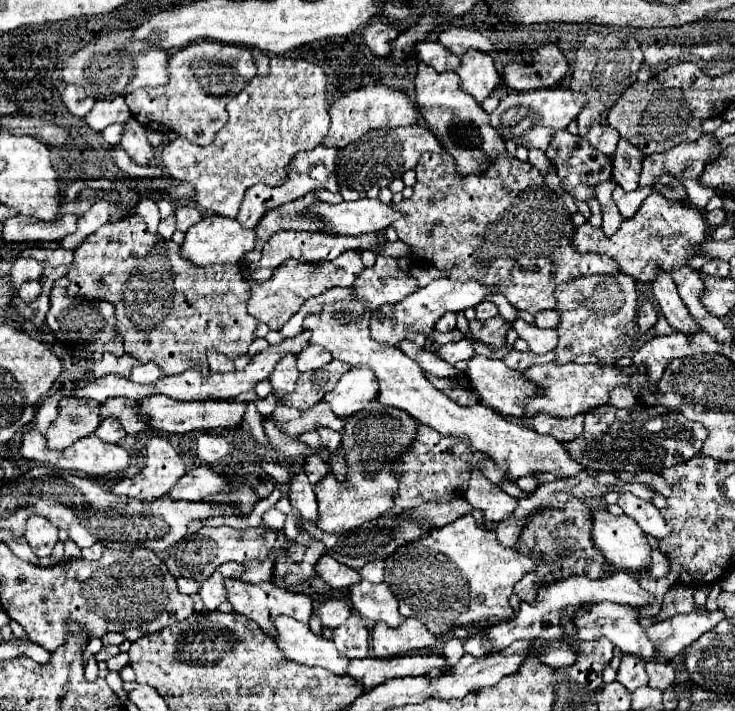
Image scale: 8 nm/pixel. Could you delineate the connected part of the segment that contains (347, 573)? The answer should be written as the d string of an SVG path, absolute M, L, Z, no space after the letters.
M324 554L318 560L316 570L322 576L322 580L326 584L330 584L332 588L350 588L356 582L360 582L360 576L358 576L356 570L352 570L352 568L340 564L340 562L336 562L330 554Z

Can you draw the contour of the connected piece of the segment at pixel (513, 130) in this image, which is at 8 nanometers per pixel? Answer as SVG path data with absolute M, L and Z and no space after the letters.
M544 88L544 90L508 94L504 100L500 100L498 108L490 114L490 124L504 140L510 140L528 150L532 148L546 150L552 134L556 130L564 130L580 114L584 104L586 104L584 94L564 88Z

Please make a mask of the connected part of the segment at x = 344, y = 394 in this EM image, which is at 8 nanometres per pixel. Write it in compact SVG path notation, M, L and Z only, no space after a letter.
M366 366L362 368L350 368L334 390L330 390L322 400L330 404L332 412L340 418L348 418L354 412L362 410L370 400L376 398L378 382L372 370Z

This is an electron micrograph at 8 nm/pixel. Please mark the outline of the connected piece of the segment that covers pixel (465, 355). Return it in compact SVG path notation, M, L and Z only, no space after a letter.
M462 338L458 342L450 342L450 344L444 344L440 348L440 358L446 360L448 364L456 364L460 360L468 360L474 356L474 342L468 340L468 338Z

